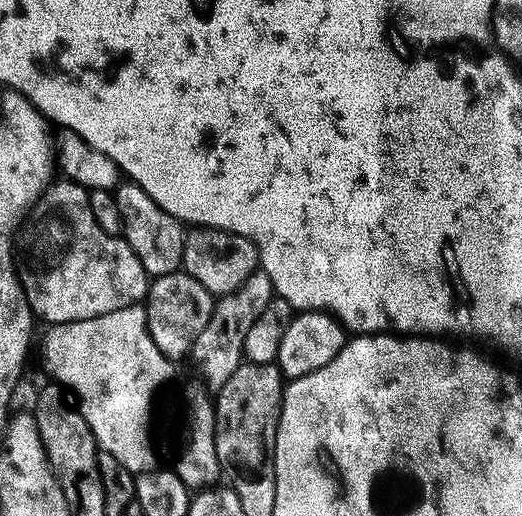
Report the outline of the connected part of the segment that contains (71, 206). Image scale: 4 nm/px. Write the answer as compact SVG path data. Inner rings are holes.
M57 182L51 188L51 206L57 209L64 203L61 211L72 219L72 242L62 247L60 253L64 263L52 271L52 279L44 279L40 287L32 287L28 304L33 312L39 318L41 315L45 324L51 325L102 317L102 313L114 313L118 309L143 304L150 277L144 271L142 261L138 261L134 249L130 249L123 237L106 233L98 221L94 221L94 213L88 204L89 192L79 183L63 182Z

